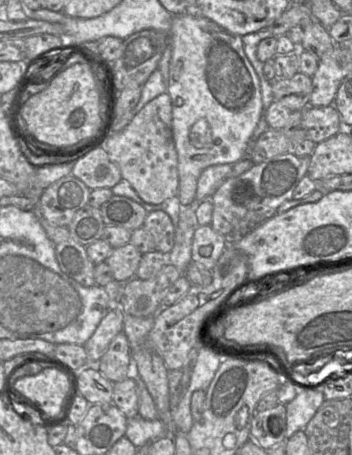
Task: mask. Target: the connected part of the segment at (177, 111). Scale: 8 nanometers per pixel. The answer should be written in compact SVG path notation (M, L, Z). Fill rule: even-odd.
M174 15L169 31L171 61L167 93L171 97L172 132L178 154L177 197L183 206L195 200L199 176L209 166L235 164L248 154L248 142L264 112L260 81L245 55L242 36L203 17Z

